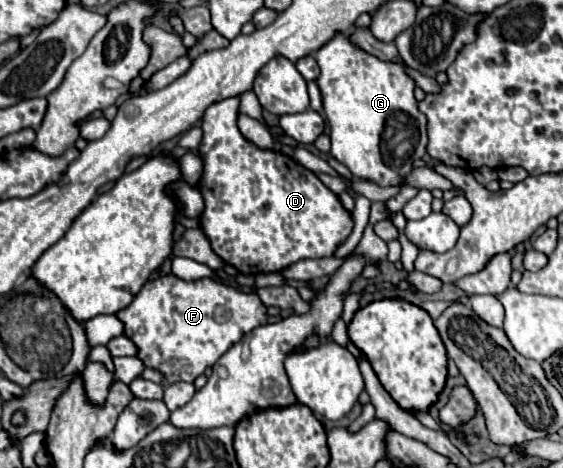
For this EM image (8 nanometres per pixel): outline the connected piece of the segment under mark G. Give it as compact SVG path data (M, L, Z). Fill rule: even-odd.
M336 34L336 38L322 46L314 58L320 66L318 86L324 98L324 112L332 128L330 154L342 162L354 178L368 180L378 186L402 186L412 162L424 156L428 142L426 116L418 110L418 102L414 98L414 80L404 72L402 64L382 62L376 56L358 50L344 34Z

